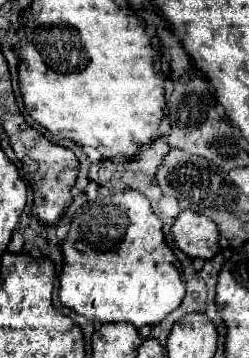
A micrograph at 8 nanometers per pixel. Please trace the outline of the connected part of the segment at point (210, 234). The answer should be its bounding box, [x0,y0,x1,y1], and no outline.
[171,211,219,259]

